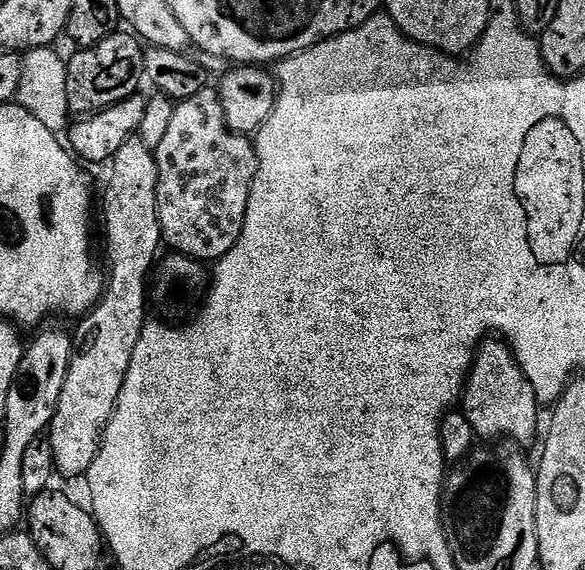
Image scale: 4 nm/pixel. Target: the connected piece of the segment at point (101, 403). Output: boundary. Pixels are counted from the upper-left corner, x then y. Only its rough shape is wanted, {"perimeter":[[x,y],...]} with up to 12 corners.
{"perimeter":[[137,135],[104,189],[104,294],[79,318],[46,434],[83,478],[150,313],[158,163]]}

